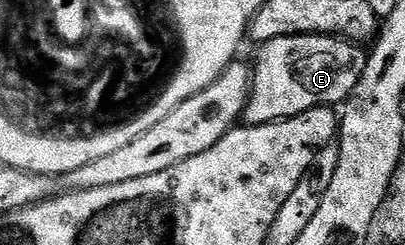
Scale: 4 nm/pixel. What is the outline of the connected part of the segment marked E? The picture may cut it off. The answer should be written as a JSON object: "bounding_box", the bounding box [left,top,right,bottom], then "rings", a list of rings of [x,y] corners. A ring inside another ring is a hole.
{"bounding_box":[242,36,368,125],"rings":[[[279,36],[259,45],[252,68],[252,89],[242,117],[245,125],[273,124],[311,108],[340,106],[358,86],[368,52],[339,36]]]}

